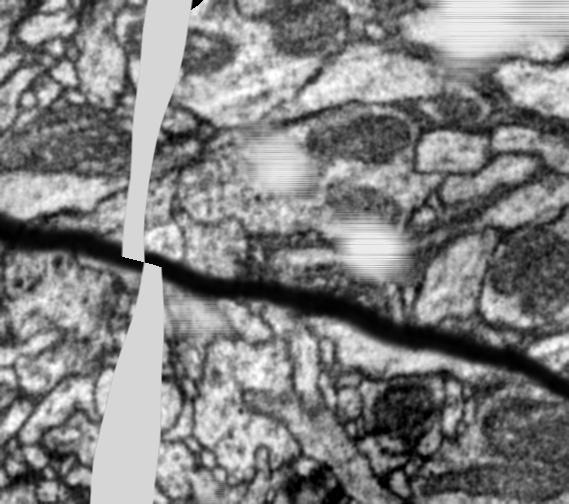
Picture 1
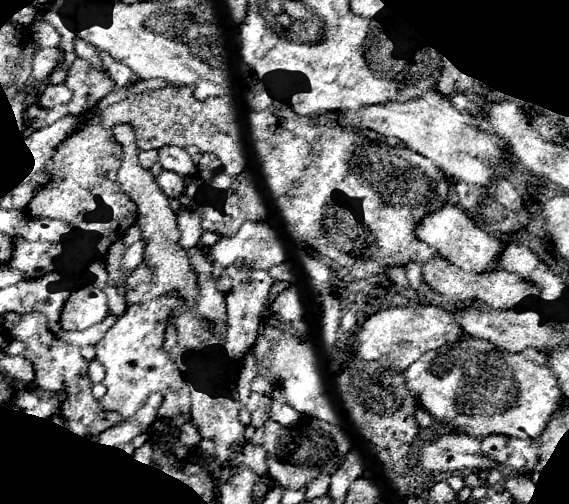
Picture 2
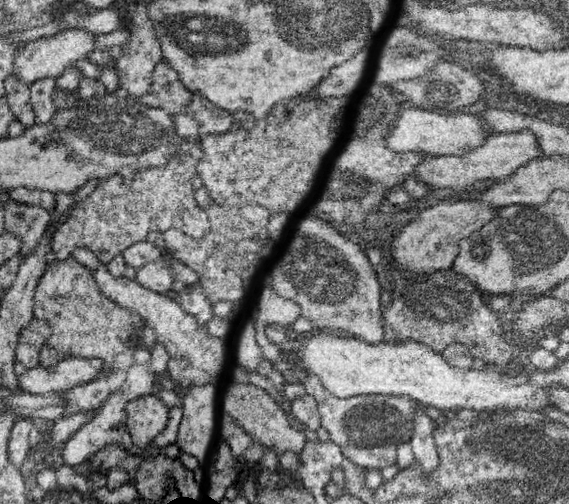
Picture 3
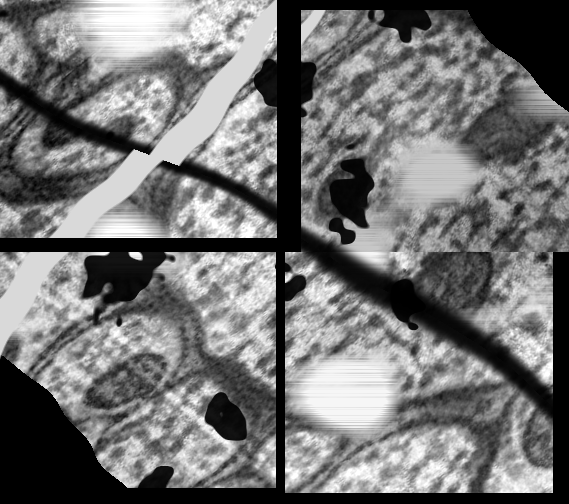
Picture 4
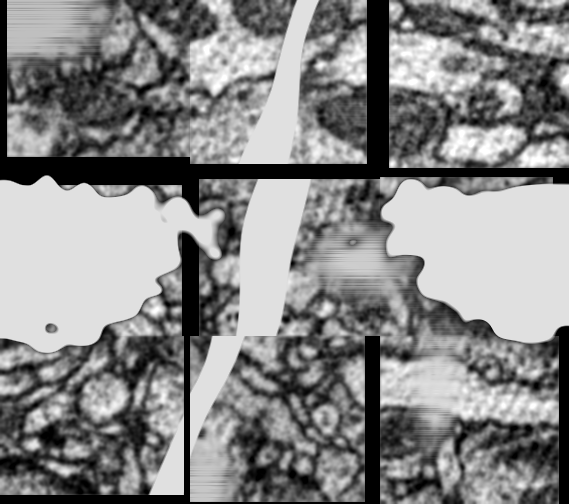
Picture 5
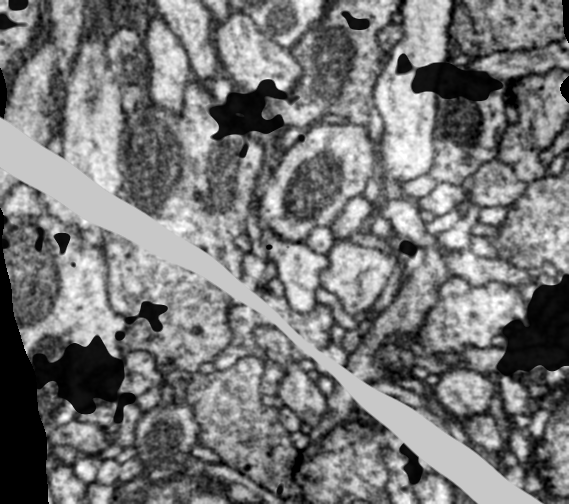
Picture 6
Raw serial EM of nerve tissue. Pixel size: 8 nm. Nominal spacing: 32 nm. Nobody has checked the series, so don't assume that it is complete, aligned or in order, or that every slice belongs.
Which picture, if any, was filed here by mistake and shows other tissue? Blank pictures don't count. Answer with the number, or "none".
4

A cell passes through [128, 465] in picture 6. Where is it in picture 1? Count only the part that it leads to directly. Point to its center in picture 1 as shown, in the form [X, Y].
[47, 91]

